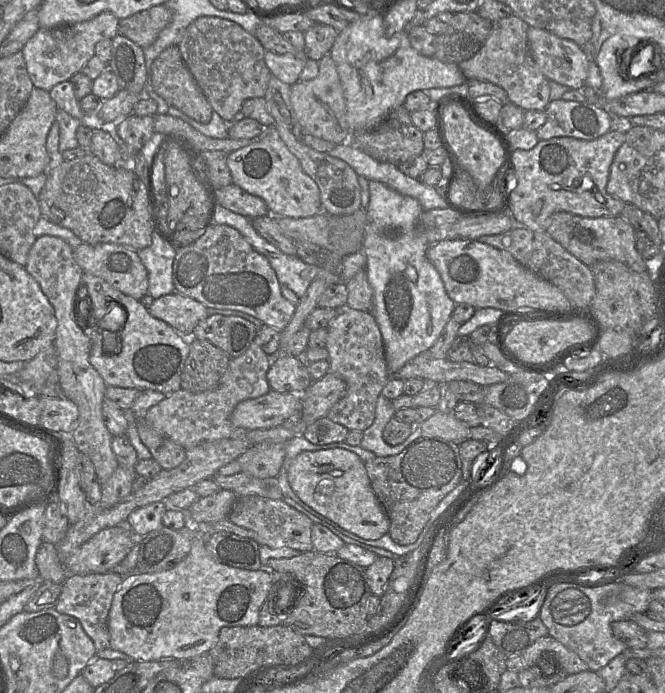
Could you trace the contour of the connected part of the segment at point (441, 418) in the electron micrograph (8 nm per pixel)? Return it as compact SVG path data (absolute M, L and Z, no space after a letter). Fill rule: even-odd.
M436 411L421 424L422 436L436 436L458 445L471 438L471 427L456 418L454 413Z

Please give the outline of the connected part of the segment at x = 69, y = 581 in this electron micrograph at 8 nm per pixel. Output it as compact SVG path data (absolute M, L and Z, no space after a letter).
M110 571L103 574L69 574L62 584L62 592L54 607L58 612L77 618L86 634L94 643L96 651L110 647L108 615L114 593L119 588L124 576Z

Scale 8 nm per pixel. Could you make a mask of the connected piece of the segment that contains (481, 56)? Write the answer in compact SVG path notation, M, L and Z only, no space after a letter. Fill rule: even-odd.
M517 15L500 19L493 23L491 33L481 49L470 59L458 64L466 80L480 80L493 83L503 88L511 103L523 110L544 111L550 102L549 80L543 75L535 63L528 45L528 24Z

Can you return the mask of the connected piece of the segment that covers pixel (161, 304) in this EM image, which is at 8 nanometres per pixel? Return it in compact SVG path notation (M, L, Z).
M177 292L154 299L148 311L186 338L192 338L195 326L208 317L205 305Z

